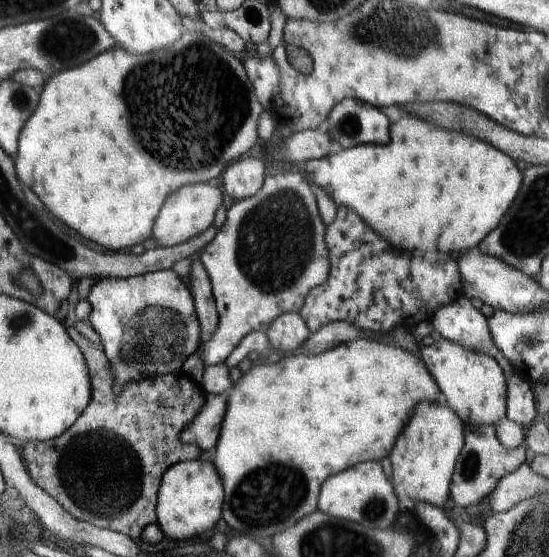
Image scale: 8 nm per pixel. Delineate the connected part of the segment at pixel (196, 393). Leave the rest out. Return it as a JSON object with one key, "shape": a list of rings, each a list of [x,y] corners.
{"shape":[[[72,326],[68,328],[68,335],[76,339],[80,347],[84,347],[83,355],[88,355],[87,366],[92,367],[92,403],[88,405],[88,411],[83,411],[84,419],[80,419],[76,427],[63,431],[58,438],[27,442],[24,450],[25,469],[44,493],[55,499],[76,519],[139,540],[142,530],[158,521],[158,495],[163,475],[175,463],[198,460],[202,455],[197,445],[183,443],[180,433],[192,425],[192,420],[206,405],[204,395],[184,372],[130,382],[116,395],[113,393],[115,377],[107,354]]]}

